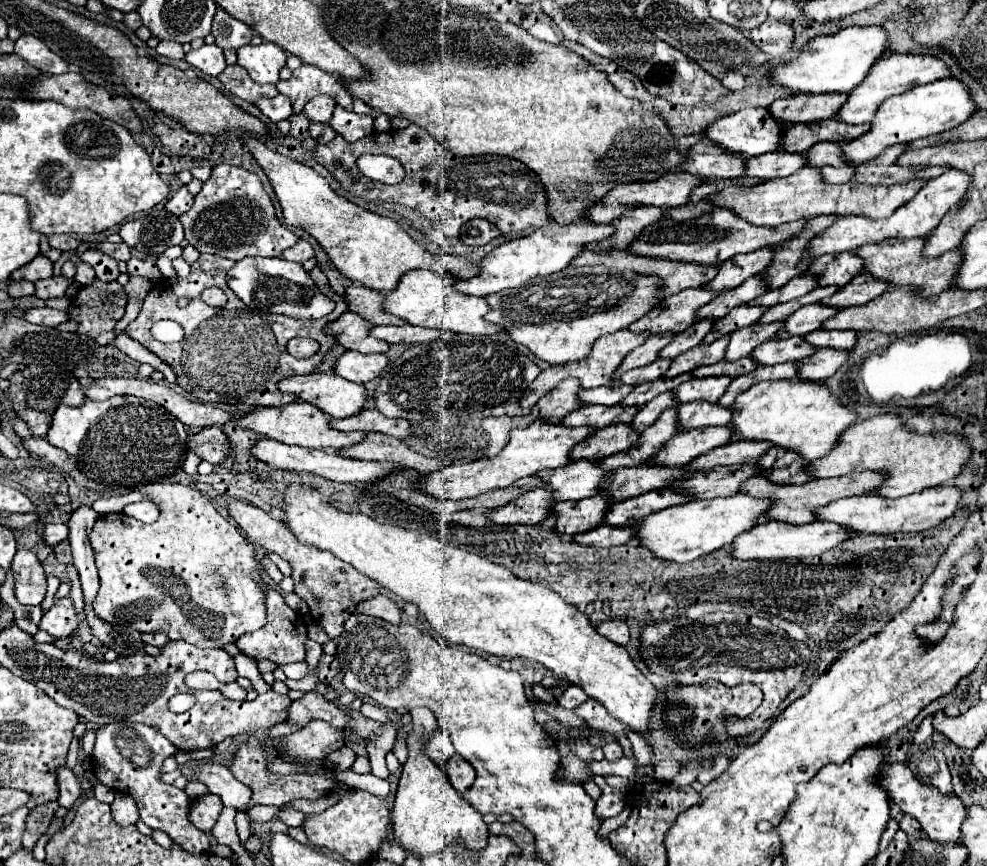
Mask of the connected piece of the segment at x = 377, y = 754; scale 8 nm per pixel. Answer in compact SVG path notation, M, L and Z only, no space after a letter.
M386 722L382 724L376 734L372 738L366 740L366 750L368 750L368 758L372 764L372 774L386 780L390 776L384 756L392 750L394 740L396 740L396 732L398 732L398 724L396 722Z

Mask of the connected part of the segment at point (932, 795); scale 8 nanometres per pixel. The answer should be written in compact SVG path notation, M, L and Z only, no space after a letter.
M884 764L882 770L876 774L876 784L886 790L890 800L894 804L898 804L898 808L904 814L910 814L916 820L920 820L920 824L922 824L924 832L930 836L930 840L936 840L940 844L948 844L948 840L960 840L960 826L966 818L966 808L958 796L954 796L954 794L942 796L936 788L924 786L904 764Z

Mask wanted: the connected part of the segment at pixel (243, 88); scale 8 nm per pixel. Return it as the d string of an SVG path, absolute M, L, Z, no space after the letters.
M238 64L226 66L224 72L218 76L218 80L234 96L238 96L242 100L248 100L248 102L256 102L260 98L274 98L274 96L278 96L278 90L276 90L274 84L256 84L248 76L248 72L244 68L240 68Z

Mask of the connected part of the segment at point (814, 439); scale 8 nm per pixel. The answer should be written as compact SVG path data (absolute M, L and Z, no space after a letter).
M798 376L794 380L764 380L754 384L750 390L742 392L734 402L732 408L736 408L738 412L734 414L730 428L736 432L736 440L768 440L776 446L788 448L798 452L800 456L808 458L808 460L816 460L826 456L838 442L838 436L850 428L852 424L858 422L858 414L856 410L848 408L842 398L838 398L838 394L834 394L826 384L822 382L808 382L808 380L800 380Z

